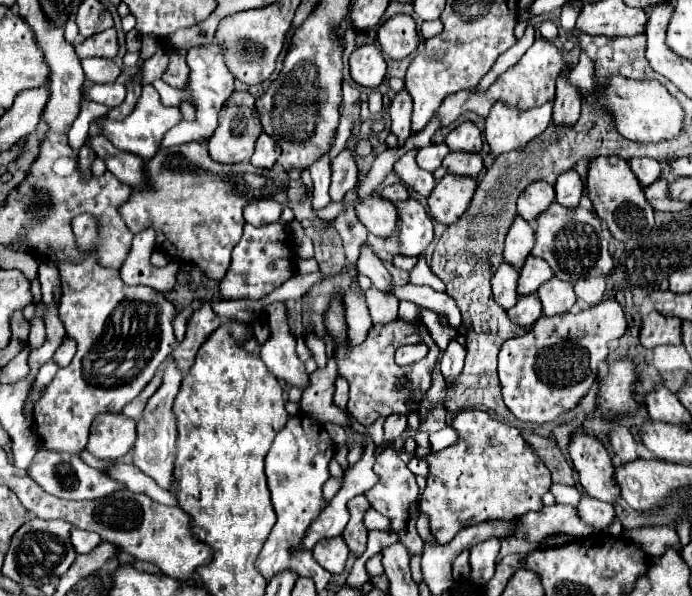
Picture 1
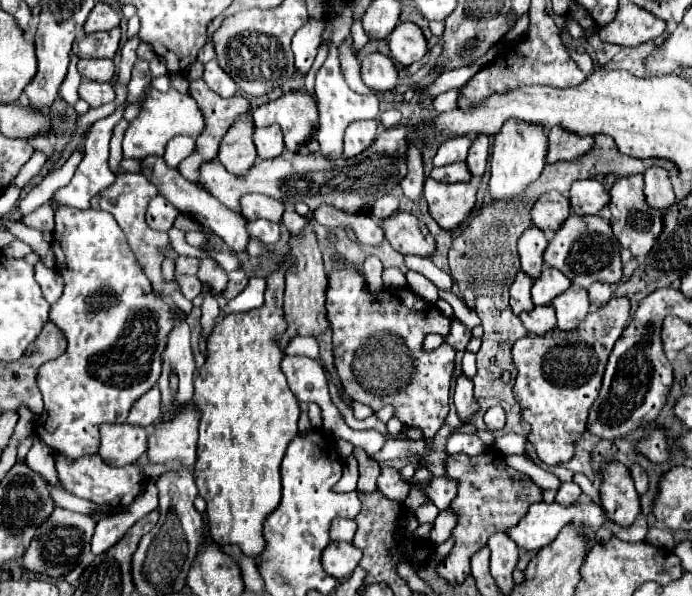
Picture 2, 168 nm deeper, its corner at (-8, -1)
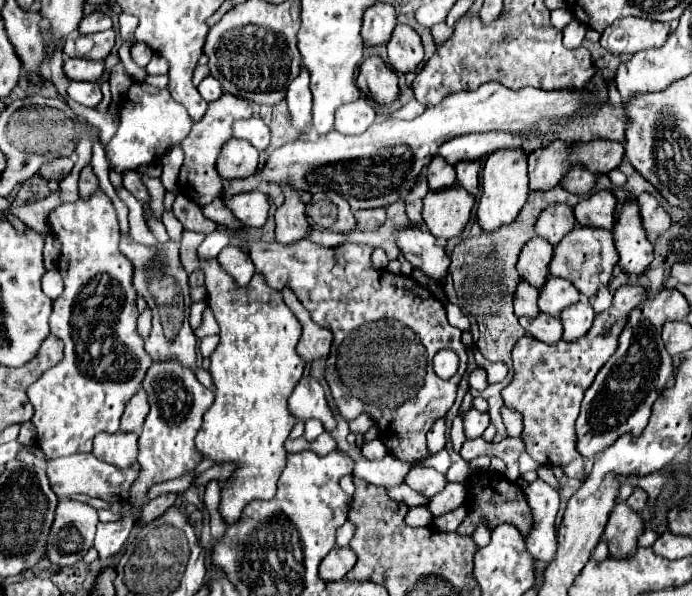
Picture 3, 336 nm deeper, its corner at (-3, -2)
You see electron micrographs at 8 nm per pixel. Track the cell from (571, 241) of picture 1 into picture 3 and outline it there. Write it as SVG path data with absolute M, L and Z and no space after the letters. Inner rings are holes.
M577 226L571 234L567 234L557 246L555 246L555 256L551 260L551 274L565 278L573 282L573 286L585 294L587 298L595 296L595 292L601 286L607 286L611 280L611 272L617 264L617 248L613 242L613 234L603 230L603 228L581 228Z

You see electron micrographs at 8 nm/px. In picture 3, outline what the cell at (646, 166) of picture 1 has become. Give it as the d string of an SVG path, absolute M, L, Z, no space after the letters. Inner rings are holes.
M651 194L639 196L639 212L641 212L641 222L649 240L655 240L657 236L661 236L671 224L669 214L659 206L655 196Z

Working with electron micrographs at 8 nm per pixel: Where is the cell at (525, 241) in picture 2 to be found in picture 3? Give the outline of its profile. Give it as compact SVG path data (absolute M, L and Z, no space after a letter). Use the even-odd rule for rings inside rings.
M539 236L535 240L529 240L521 250L519 262L517 262L521 280L529 282L535 288L541 288L549 276L551 256L553 256L553 246L547 240Z

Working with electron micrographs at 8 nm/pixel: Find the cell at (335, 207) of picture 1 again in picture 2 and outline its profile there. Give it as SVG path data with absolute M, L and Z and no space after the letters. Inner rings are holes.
M448 89L446 93L438 95L438 97L434 99L436 111L438 111L438 113L444 113L444 111L456 109L456 107L458 107L458 95L460 95L460 89Z

